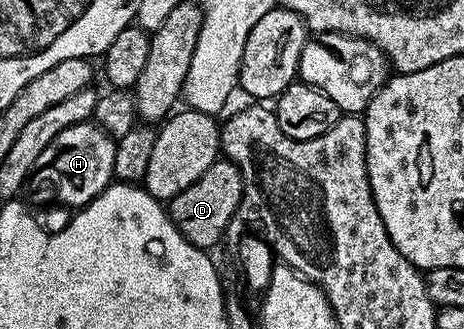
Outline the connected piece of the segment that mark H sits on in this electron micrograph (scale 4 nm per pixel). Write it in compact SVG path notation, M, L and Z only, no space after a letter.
M92 120L80 122L71 128L63 128L63 132L59 132L59 136L55 136L55 140L51 140L51 144L47 144L47 148L41 153L39 160L35 160L35 168L29 175L27 183L30 191L37 190L33 194L34 200L37 202L62 202L65 206L73 206L72 208L89 205L91 200L100 196L114 181L116 147L116 141L110 138L107 132L98 128L97 123Z

